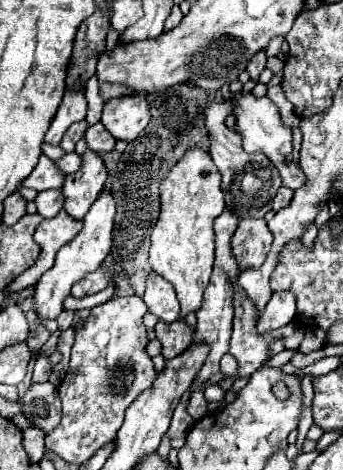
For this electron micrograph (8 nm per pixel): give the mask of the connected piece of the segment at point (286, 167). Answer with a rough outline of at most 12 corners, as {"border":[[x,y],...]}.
{"border":[[235,93],[233,115],[247,153],[263,153],[283,186],[306,178],[293,135],[267,97]]}

